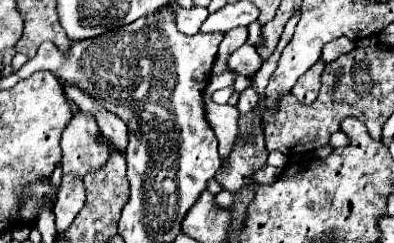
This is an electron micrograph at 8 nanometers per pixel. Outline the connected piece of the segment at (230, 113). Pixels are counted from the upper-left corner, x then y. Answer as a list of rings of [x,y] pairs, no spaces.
[[[206,92],[203,93],[203,100],[207,122],[211,124],[211,128],[217,134],[219,154],[221,154],[221,160],[225,160],[229,156],[231,146],[235,144],[239,111],[228,104],[221,105],[213,102],[211,95]]]

